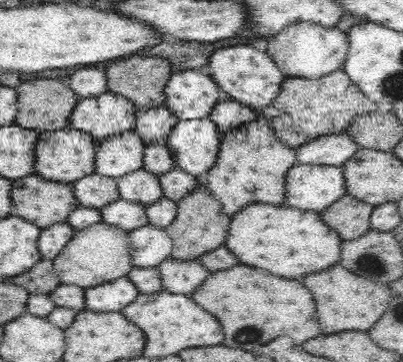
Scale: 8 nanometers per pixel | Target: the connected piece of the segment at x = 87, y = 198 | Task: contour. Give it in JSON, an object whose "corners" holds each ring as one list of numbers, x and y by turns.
{"corners":[[96,172,70,183,79,206,101,209,120,199,117,179]]}

